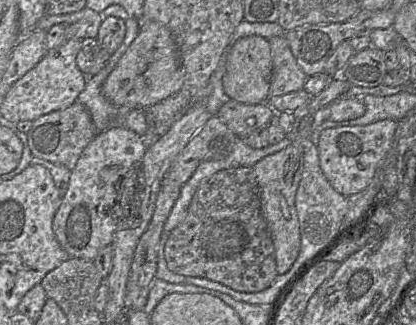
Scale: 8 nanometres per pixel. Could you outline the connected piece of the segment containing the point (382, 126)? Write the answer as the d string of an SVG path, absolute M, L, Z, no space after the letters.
M386 119L368 125L325 129L319 138L320 168L331 186L345 197L365 189L393 147L398 121Z

